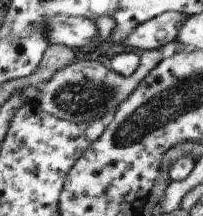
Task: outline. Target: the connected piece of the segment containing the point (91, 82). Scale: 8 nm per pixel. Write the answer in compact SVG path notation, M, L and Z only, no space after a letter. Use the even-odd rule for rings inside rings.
M176 42L169 43L166 47L157 50L145 51L141 55L136 73L130 77L124 77L124 75L116 73L114 69L104 67L100 61L78 60L78 62L73 62L57 71L47 82L39 86L37 100L46 113L85 127L92 121L104 119L111 109L120 109L120 104L124 103L124 100L140 87L140 83L157 65L160 65L162 59L165 60L176 52Z

